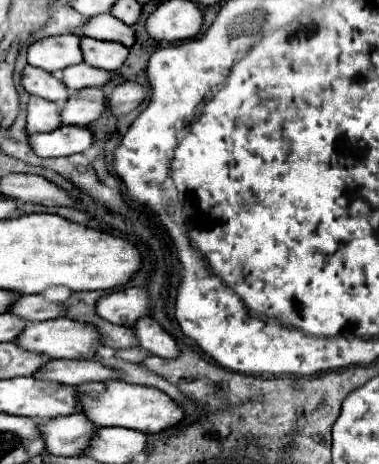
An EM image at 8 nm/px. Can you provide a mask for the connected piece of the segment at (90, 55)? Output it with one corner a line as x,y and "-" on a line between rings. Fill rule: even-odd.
84,37
80,41
80,49
82,49
84,61
88,65
106,69
106,71
116,71
128,57
128,47
124,47
120,43
90,39
90,37

